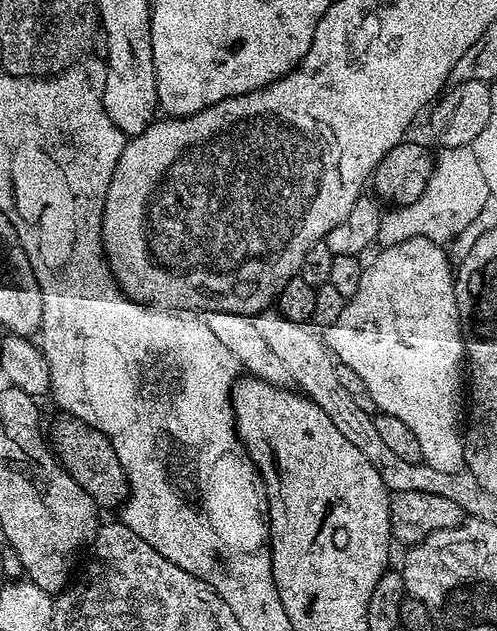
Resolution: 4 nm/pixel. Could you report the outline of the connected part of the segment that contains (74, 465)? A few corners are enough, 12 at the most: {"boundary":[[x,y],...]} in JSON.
{"boundary":[[71,415],[50,448],[101,510],[128,500],[110,439]]}

